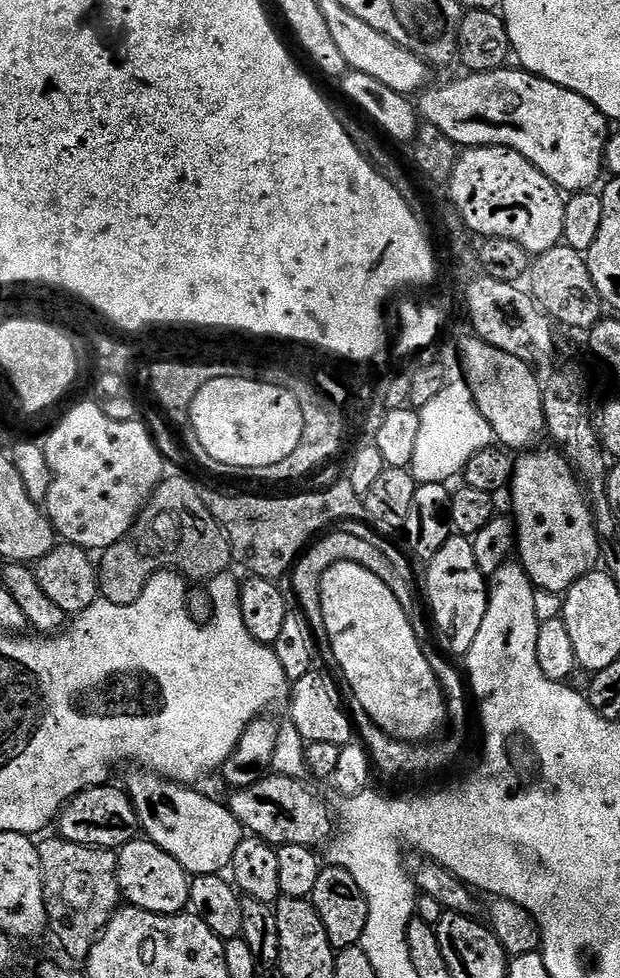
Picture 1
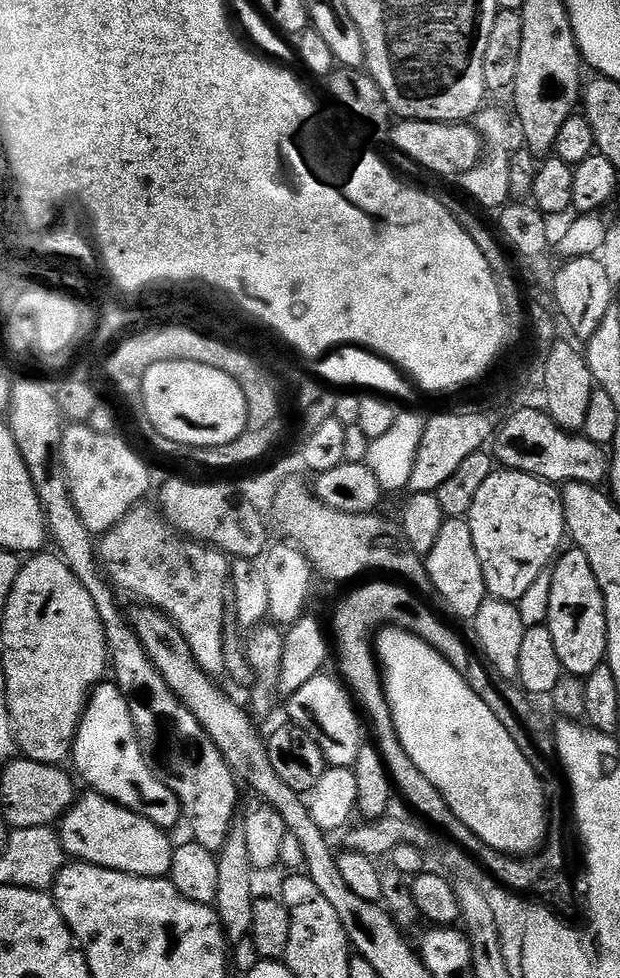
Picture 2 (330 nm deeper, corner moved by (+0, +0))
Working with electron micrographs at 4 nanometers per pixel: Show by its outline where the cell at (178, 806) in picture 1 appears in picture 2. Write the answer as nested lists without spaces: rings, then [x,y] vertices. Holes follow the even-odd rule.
[[[101,682],[91,691],[77,726],[71,762],[76,767],[75,775],[80,780],[84,779],[89,784],[87,787],[99,796],[120,804],[165,830],[172,830],[176,823],[181,823],[178,798],[154,775],[144,760],[134,722],[130,718],[130,706],[126,706],[126,698],[116,689],[115,683]]]

